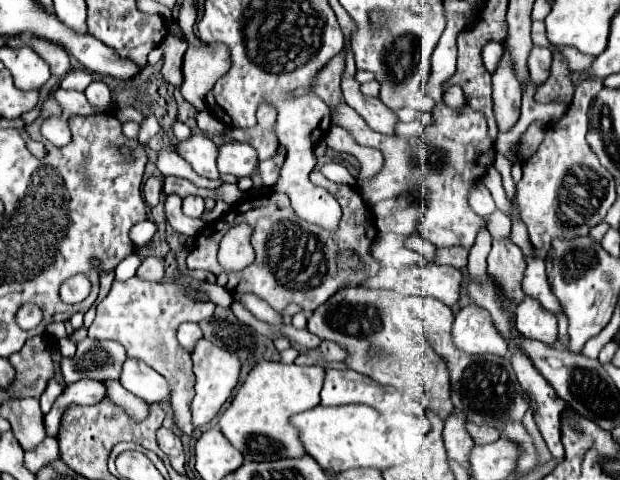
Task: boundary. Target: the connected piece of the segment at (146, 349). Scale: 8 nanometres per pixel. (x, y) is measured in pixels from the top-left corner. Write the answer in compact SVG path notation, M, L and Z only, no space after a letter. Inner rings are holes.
M131 277L123 283L115 281L109 295L97 305L97 317L89 327L91 339L111 339L125 347L127 357L139 359L161 373L173 385L173 423L185 435L193 433L191 423L191 399L195 387L195 375L191 369L191 355L177 341L177 327L183 321L199 323L209 319L215 311L211 301L195 301L189 297L189 289L181 283L149 283L139 277Z

